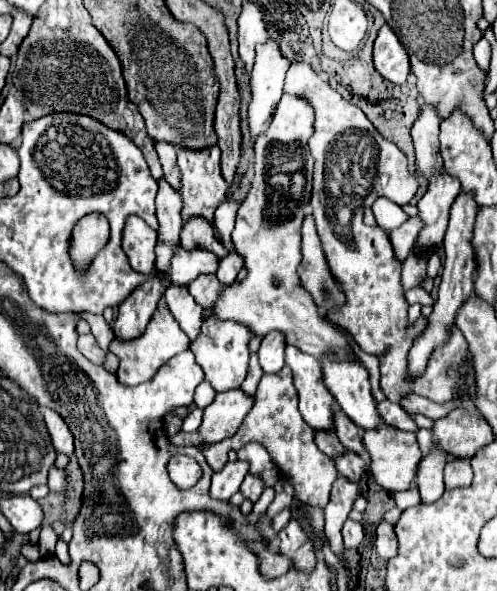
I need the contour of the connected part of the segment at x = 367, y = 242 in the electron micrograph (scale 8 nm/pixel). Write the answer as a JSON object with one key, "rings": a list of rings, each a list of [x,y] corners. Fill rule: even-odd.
{"rings":[[[294,62],[290,66],[290,70],[286,74],[284,92],[308,100],[308,104],[314,108],[314,134],[310,136],[310,150],[312,150],[316,164],[314,164],[314,190],[312,190],[310,204],[312,204],[312,214],[316,218],[318,236],[322,240],[324,252],[328,254],[328,262],[332,266],[332,274],[336,274],[336,280],[340,282],[340,288],[344,290],[344,294],[348,298],[346,308],[340,308],[338,312],[330,312],[328,318],[332,322],[344,326],[354,336],[354,340],[362,346],[364,352],[384,354],[382,364],[380,364],[380,374],[382,374],[380,388],[390,402],[400,402],[400,398],[408,392],[416,392],[418,396],[424,396],[432,402],[452,400],[454,390],[460,388],[460,382],[450,380],[446,376],[446,368],[458,366],[462,362],[462,358],[468,352],[468,342],[464,340],[464,336],[460,334],[458,328],[452,330],[452,338],[450,338],[448,346],[444,346],[444,348],[436,350],[436,354],[432,354],[426,372],[422,376],[410,378],[410,374],[406,372],[406,354],[408,354],[416,334],[420,334],[420,330],[424,328],[426,318],[418,318],[414,326],[408,324],[408,318],[406,318],[408,304],[404,300],[404,290],[400,286],[402,262],[398,262],[398,258],[394,256],[394,248],[392,248],[386,232],[382,228],[370,228],[362,222],[364,210],[370,208],[374,204],[374,200],[380,196],[396,200],[396,204],[400,204],[400,206],[408,204],[412,200],[412,196],[416,194],[416,188],[418,188],[418,180],[408,170],[406,156],[392,142],[388,142],[384,136],[378,134],[378,130],[372,126],[372,122],[364,116],[364,112],[358,106],[346,102],[336,90],[330,88],[326,78],[316,74],[308,64]]]}

